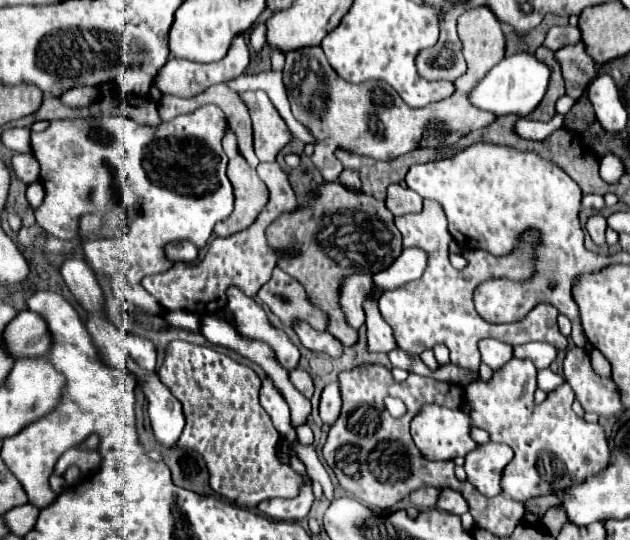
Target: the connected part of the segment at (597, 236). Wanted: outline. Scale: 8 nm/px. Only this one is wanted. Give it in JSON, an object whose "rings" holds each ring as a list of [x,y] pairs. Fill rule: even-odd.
{"rings":[[[596,213],[596,215],[592,215],[592,217],[588,219],[586,229],[588,229],[592,241],[594,241],[598,247],[602,247],[602,245],[606,243],[606,237],[604,237],[604,231],[606,231],[606,219],[604,219],[600,213]]]}

